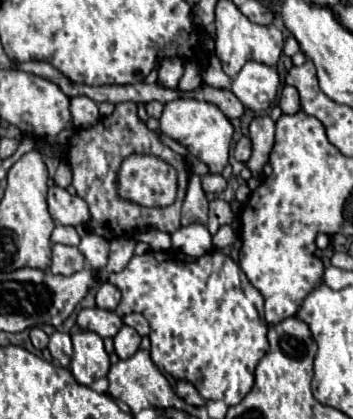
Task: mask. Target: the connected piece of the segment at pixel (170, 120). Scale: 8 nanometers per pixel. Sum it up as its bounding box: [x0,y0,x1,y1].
[160,99,234,175]

